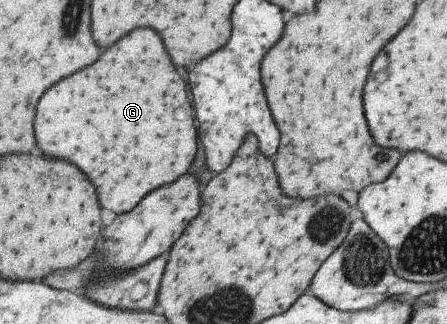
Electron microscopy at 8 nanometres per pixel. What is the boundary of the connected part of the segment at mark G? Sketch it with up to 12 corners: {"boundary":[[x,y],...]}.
{"boundary":[[152,28],[40,100],[40,150],[129,213],[198,154]]}

